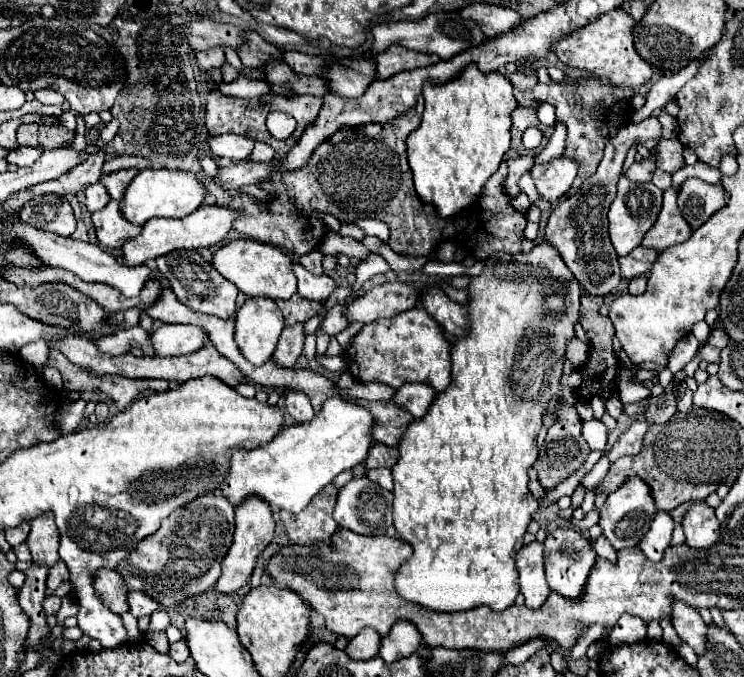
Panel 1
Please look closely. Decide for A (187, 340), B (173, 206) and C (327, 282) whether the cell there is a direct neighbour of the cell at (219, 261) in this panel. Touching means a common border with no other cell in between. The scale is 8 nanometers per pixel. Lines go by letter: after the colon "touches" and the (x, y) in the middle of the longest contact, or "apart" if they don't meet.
A: apart
B: apart
C: touches (294, 275)

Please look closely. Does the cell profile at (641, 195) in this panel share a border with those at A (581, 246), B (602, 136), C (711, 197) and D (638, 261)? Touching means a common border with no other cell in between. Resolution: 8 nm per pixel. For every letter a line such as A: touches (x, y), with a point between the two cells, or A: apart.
A: touches (608, 221)
B: apart
C: apart
D: touches (630, 252)

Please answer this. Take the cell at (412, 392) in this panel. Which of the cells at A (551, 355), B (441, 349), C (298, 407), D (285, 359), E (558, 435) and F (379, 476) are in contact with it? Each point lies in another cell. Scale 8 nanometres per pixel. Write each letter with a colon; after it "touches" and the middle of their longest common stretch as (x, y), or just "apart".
A: touches (429, 408)
B: touches (420, 382)
C: apart
D: apart
E: apart
F: apart

